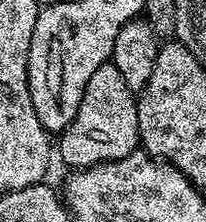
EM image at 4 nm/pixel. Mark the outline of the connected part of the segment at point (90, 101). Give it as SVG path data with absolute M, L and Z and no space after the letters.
M112 63L96 67L88 87L84 87L84 99L76 111L76 119L68 123L56 141L56 153L71 170L91 169L105 161L124 159L139 148L138 102L135 90L124 83L124 75L116 71Z

